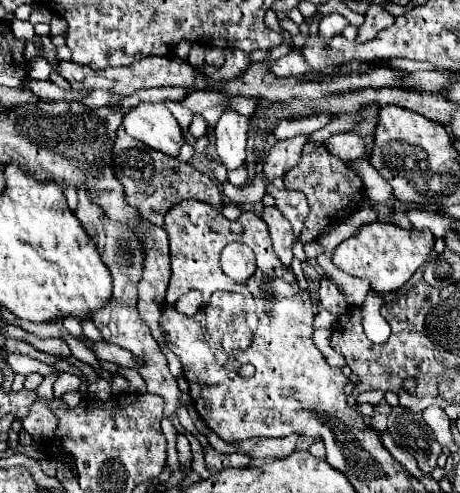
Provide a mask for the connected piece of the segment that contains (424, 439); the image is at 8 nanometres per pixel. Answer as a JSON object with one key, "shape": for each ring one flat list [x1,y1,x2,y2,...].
{"shape":[[395,407,389,415,387,429,395,443,417,459,417,465,423,473,431,473,435,469,437,457,441,455,441,445,421,415,405,411,403,407]]}

